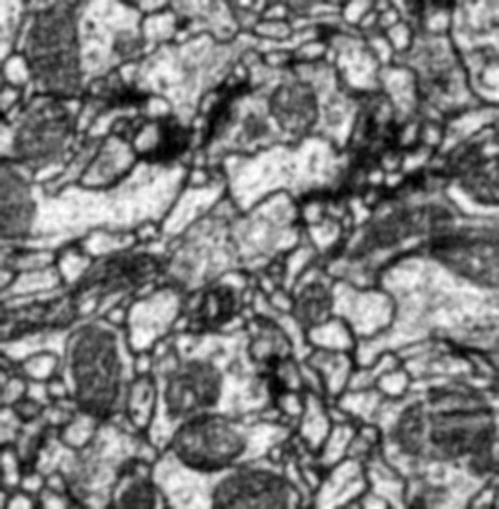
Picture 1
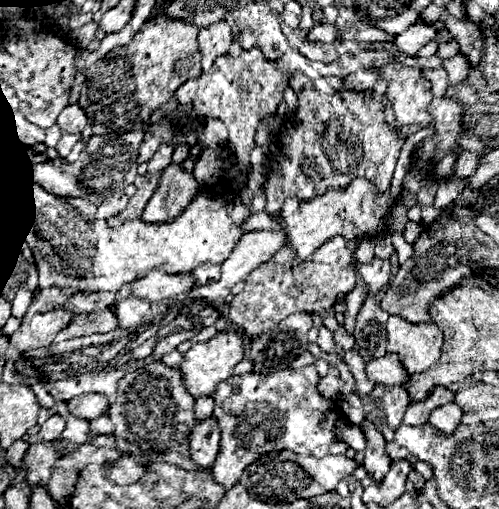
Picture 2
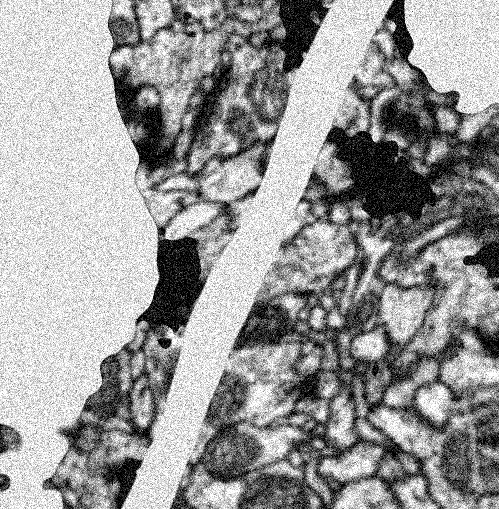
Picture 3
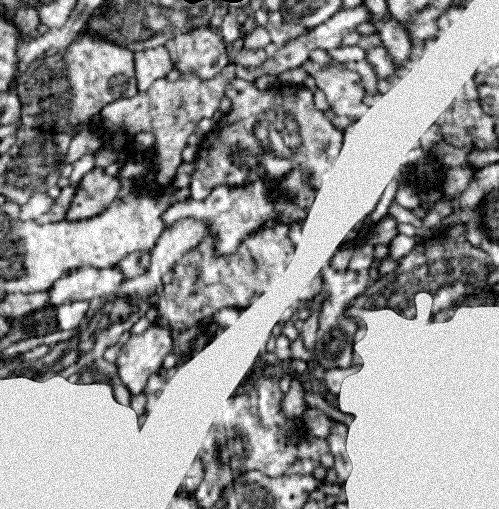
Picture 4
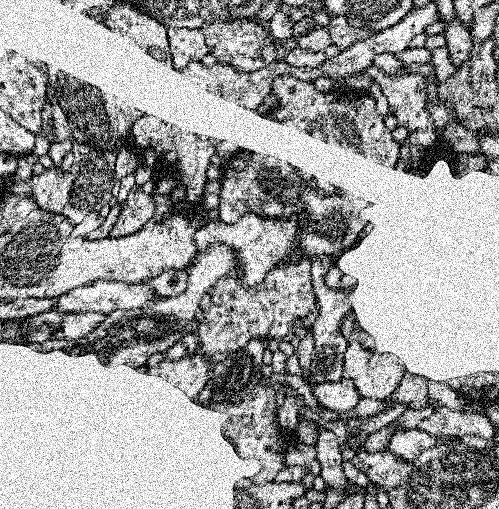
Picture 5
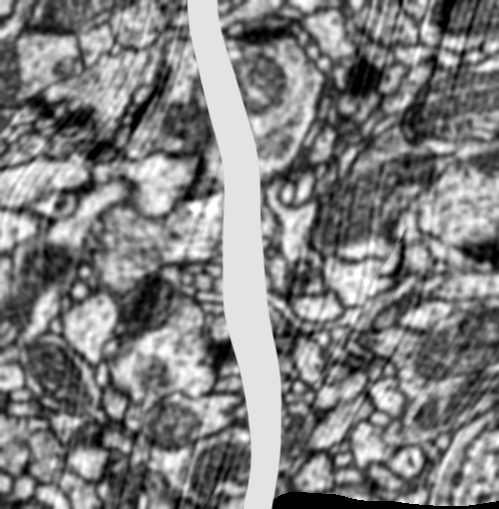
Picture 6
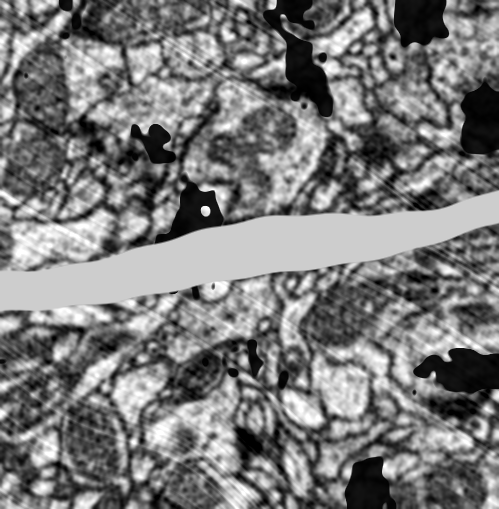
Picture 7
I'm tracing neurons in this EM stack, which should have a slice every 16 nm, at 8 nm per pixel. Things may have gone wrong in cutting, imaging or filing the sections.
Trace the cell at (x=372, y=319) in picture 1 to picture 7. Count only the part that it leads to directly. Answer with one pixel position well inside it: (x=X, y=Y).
(x=343, y=391)

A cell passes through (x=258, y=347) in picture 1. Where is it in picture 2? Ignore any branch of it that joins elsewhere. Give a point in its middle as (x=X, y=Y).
(x=329, y=387)

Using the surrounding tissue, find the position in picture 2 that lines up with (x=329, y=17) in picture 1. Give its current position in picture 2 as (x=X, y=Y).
(x=382, y=44)

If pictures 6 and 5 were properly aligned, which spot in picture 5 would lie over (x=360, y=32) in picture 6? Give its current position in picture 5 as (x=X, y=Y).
(x=443, y=106)

